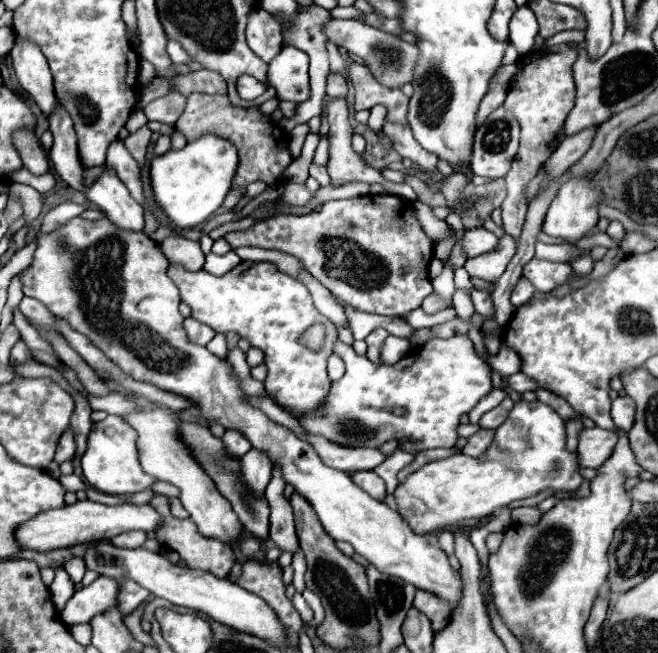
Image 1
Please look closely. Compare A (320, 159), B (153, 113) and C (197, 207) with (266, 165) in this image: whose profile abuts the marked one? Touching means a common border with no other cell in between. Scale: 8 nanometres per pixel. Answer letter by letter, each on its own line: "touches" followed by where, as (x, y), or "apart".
A: apart
B: touches (182, 111)
C: touches (231, 143)

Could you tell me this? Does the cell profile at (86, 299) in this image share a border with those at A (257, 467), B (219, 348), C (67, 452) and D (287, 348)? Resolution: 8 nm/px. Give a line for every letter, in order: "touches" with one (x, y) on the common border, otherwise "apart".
A: touches (265, 453)
B: touches (213, 354)
C: apart
D: touches (173, 282)

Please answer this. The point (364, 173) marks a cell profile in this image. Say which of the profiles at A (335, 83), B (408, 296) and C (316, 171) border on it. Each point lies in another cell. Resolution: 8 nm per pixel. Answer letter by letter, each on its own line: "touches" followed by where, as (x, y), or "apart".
A: touches (336, 96)
B: touches (398, 196)
C: touches (329, 176)

